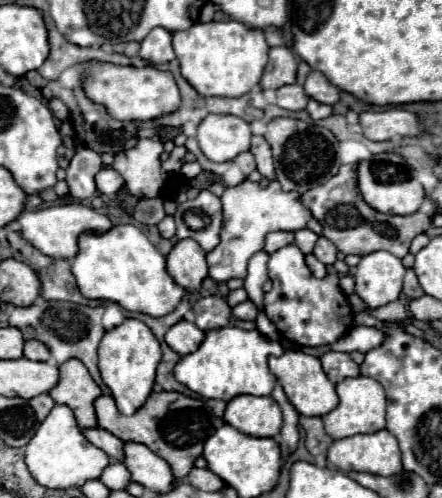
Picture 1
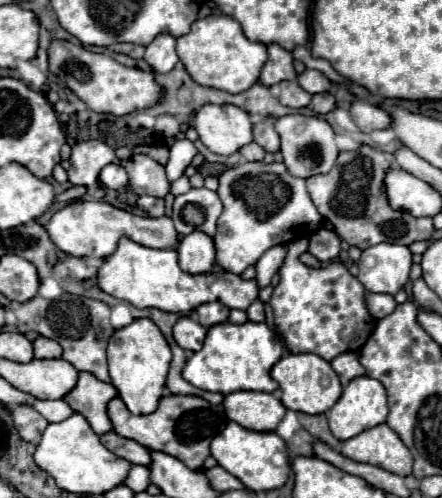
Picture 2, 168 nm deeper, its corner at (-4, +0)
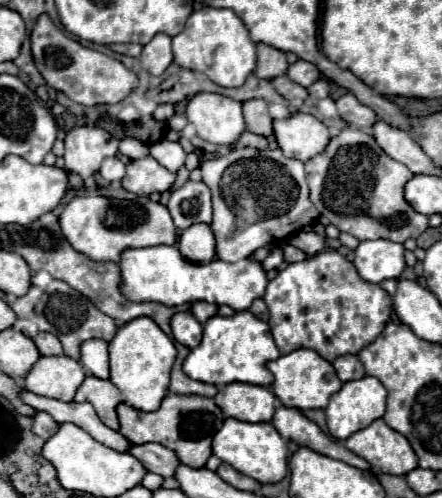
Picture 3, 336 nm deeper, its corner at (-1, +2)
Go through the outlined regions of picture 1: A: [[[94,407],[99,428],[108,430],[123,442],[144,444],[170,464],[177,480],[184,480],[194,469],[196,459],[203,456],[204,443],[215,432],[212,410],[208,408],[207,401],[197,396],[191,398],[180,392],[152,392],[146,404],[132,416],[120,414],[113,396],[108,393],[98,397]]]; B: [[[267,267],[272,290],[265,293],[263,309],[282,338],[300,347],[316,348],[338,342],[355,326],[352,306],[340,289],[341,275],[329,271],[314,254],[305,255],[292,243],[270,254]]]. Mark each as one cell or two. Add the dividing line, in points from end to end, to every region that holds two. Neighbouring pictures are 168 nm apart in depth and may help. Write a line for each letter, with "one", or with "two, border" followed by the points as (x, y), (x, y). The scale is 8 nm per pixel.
A: one
B: two, border (305, 255), (305, 265), (317, 277), (324, 276), (328, 270)

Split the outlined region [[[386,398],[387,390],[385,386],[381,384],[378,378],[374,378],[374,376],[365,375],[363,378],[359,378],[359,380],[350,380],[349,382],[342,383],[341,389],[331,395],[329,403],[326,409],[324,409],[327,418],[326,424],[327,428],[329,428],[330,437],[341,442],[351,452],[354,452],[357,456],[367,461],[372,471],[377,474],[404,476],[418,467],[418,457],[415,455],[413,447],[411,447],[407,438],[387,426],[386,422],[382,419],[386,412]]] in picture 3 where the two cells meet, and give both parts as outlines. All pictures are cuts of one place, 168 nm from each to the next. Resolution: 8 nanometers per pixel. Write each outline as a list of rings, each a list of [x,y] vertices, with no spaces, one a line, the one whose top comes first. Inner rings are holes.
[[[365,375],[363,378],[359,378],[359,380],[350,380],[349,382],[342,383],[341,389],[331,395],[329,403],[326,409],[324,409],[330,437],[342,443],[349,436],[355,434],[355,432],[370,426],[374,420],[382,418],[386,412],[386,398],[387,390],[385,386],[374,376]]]
[[[382,418],[355,432],[342,444],[367,461],[377,474],[404,476],[418,467],[418,457],[407,438],[387,426]]]

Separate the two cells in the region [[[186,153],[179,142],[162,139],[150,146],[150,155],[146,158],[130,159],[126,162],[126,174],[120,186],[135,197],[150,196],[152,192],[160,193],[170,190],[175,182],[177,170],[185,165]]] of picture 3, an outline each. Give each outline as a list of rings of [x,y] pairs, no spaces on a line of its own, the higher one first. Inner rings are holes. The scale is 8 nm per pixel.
[[[162,139],[150,146],[150,155],[170,170],[176,172],[185,165],[186,153],[179,142]]]
[[[149,155],[146,158],[127,160],[126,174],[120,186],[135,197],[150,196],[152,192],[170,190],[176,176],[176,172],[170,172]]]

